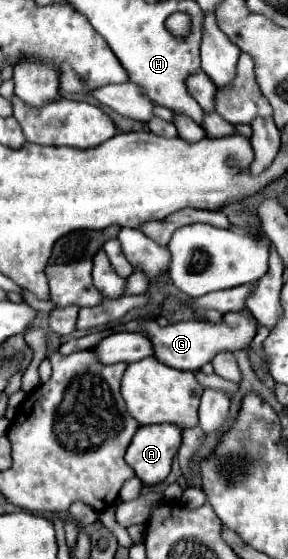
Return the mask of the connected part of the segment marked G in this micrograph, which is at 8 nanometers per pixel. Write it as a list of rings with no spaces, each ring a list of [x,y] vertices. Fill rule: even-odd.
[[[248,310],[242,312],[228,312],[220,324],[212,322],[178,322],[178,324],[168,324],[160,326],[156,320],[130,320],[126,324],[120,324],[114,328],[114,332],[142,332],[154,346],[154,356],[158,362],[172,366],[176,370],[198,370],[206,362],[210,362],[218,352],[234,352],[242,350],[246,344],[252,342],[256,334],[256,320]]]

